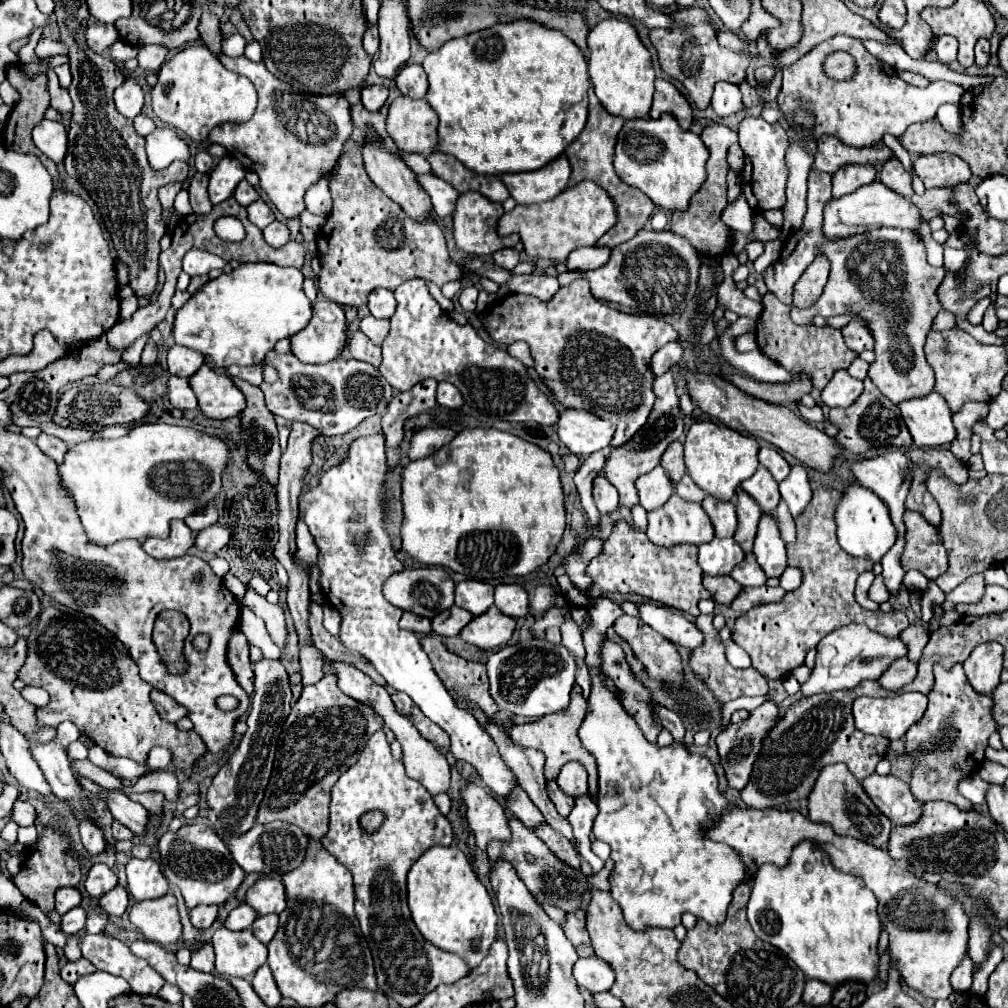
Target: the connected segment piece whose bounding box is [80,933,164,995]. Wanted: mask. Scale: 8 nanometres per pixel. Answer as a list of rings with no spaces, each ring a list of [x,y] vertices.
[[[88,933],[82,939],[80,949],[82,957],[88,959],[96,969],[122,975],[136,995],[156,995],[164,985],[162,977],[148,965],[148,961],[132,955],[128,945],[106,933]]]

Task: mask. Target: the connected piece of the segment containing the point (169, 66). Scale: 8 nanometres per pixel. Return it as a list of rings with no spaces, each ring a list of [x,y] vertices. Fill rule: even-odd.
[[[190,45],[174,53],[156,75],[158,83],[150,91],[156,117],[180,129],[196,143],[206,141],[216,125],[226,121],[246,121],[256,109],[256,89],[252,81],[228,71],[206,45]]]

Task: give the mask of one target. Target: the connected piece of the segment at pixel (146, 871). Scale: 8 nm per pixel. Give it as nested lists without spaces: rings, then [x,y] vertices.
[[[132,857],[126,865],[126,875],[128,875],[128,889],[134,901],[162,897],[168,893],[168,881],[152,857],[146,861]]]

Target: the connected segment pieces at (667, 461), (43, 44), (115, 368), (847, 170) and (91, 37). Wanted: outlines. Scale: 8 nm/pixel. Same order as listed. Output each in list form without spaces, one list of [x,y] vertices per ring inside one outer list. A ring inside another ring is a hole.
[[[674,441],[668,445],[668,449],[662,455],[662,463],[660,463],[666,473],[670,475],[670,479],[674,483],[680,481],[680,477],[686,473],[686,465],[684,465],[684,457],[682,457],[682,443]]]
[[[43,37],[38,41],[35,53],[38,57],[43,58],[56,54],[66,55],[68,53],[68,48],[61,42]]]
[[[118,361],[116,365],[102,367],[102,369],[96,373],[96,377],[98,377],[100,381],[110,381],[110,379],[114,379],[118,373],[122,373],[122,371],[126,371],[126,369],[130,369],[130,365],[124,363],[124,361]]]
[[[858,163],[844,165],[844,167],[840,167],[834,173],[832,195],[834,195],[834,199],[838,199],[842,195],[848,195],[848,193],[856,191],[862,185],[872,183],[874,179],[876,179],[876,169],[870,163],[864,163],[864,165],[858,165]]]
[[[90,25],[84,33],[86,37],[86,43],[88,47],[98,53],[98,55],[106,55],[108,53],[108,47],[118,41],[118,33],[116,33],[116,27],[114,25]]]

